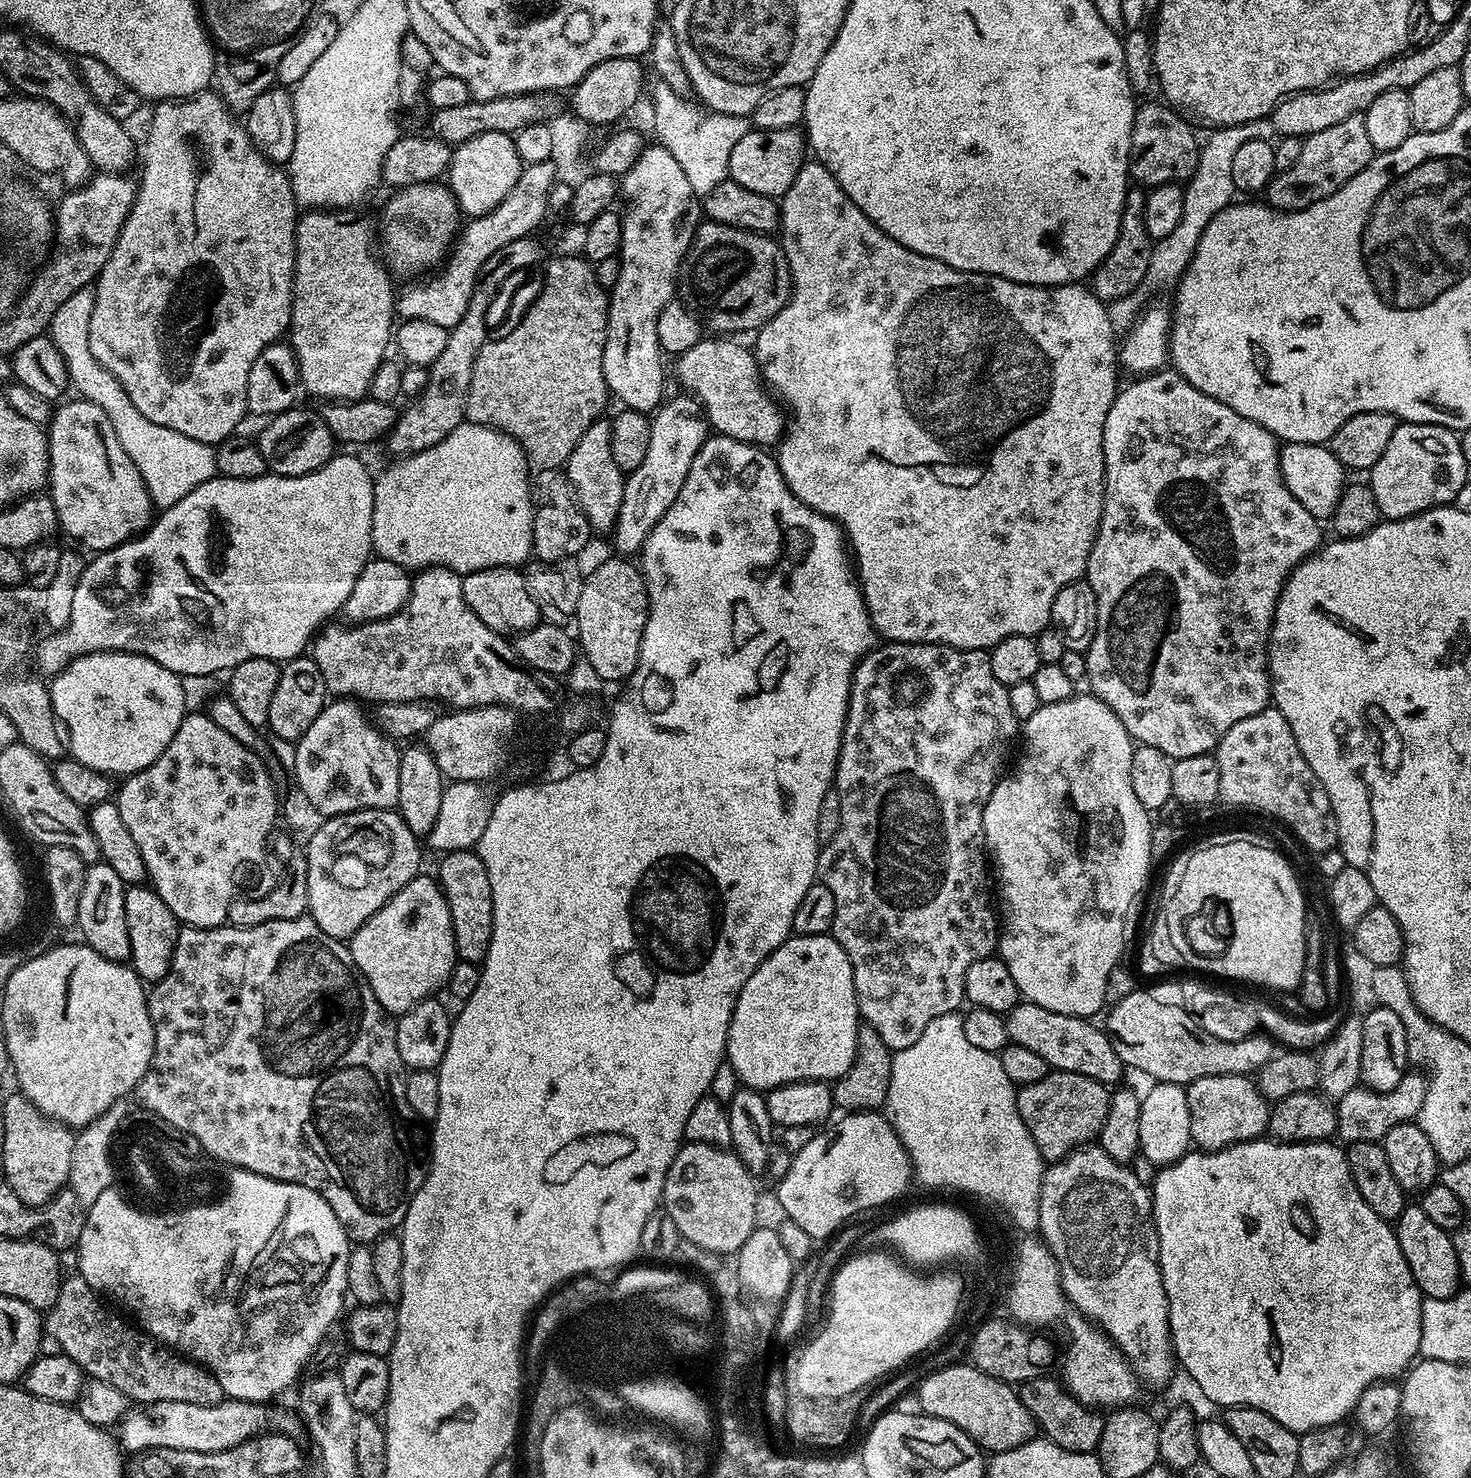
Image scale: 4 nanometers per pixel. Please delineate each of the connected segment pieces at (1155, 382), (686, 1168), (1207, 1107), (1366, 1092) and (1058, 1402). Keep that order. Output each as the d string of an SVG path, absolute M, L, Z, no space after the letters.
M1161 370L1141 375L1133 384L1117 391L1114 402L1106 414L1104 427L1104 505L1102 518L1088 556L1088 585L1096 595L1096 629L1086 659L1091 695L1098 697L1126 726L1136 744L1158 746L1162 754L1173 760L1194 758L1215 753L1218 742L1242 718L1250 718L1269 707L1272 685L1268 683L1268 635L1276 600L1284 588L1284 581L1304 559L1321 547L1321 521L1290 494L1280 473L1281 445L1258 422L1242 418L1238 410L1222 406L1210 394L1202 394L1182 374L1175 370Z
M699 1142L681 1143L678 1154L672 1160L666 1174L662 1208L674 1218L681 1237L706 1251L719 1254L735 1254L740 1251L742 1242L750 1238L752 1231L758 1227L756 1220L756 1180L748 1167L737 1158L736 1153L727 1148L716 1148L713 1144Z
M1251 1075L1203 1076L1187 1085L1190 1106L1190 1134L1200 1150L1228 1148L1247 1140L1259 1140L1268 1132L1270 1102L1260 1093Z
M1409 1070L1402 1082L1394 1086L1392 1092L1376 1092L1372 1088L1357 1086L1335 1101L1336 1136L1341 1141L1354 1142L1383 1141L1384 1136L1394 1126L1415 1121L1422 1108L1422 1100L1427 1090L1427 1079L1423 1071Z
M1048 1374L1035 1376L1033 1380L1025 1380L1023 1384L1019 1385L1018 1391L1022 1406L1030 1410L1039 1431L1047 1439L1062 1446L1062 1450L1095 1453L1098 1442L1102 1438L1104 1416L1097 1414L1088 1405L1078 1402L1059 1379L1051 1380L1050 1377L1051 1375Z

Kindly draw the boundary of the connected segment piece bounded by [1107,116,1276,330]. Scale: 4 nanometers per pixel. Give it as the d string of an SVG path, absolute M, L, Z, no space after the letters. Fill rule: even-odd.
M1267 116L1258 118L1254 122L1246 122L1229 128L1218 128L1211 133L1208 141L1199 145L1200 157L1194 174L1186 181L1184 188L1184 201L1182 202L1182 222L1174 229L1174 234L1155 241L1150 266L1146 270L1142 288L1130 293L1126 298L1118 298L1107 305L1108 317L1113 329L1127 330L1140 315L1142 309L1149 303L1144 291L1156 292L1159 288L1175 285L1184 272L1188 261L1194 258L1196 243L1202 238L1202 230L1210 226L1210 218L1218 214L1229 204L1233 203L1237 195L1234 186L1234 177L1230 171L1234 163L1234 150L1239 150L1242 145L1251 140L1272 140L1276 136L1274 122ZM1148 300L1148 301L1147 301Z

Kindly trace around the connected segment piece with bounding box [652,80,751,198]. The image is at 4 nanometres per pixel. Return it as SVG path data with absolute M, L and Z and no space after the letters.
M655 81L652 88L652 126L657 145L666 148L681 167L693 193L698 198L714 190L728 177L730 153L735 143L750 131L751 121L740 115L707 112L685 96L675 94L670 86Z

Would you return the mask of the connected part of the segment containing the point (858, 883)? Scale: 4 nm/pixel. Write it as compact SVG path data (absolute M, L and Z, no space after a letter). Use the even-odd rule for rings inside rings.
M884 642L879 646L873 647L872 651L860 657L860 663L856 665L854 674L852 675L852 689L848 695L848 717L844 720L844 738L840 742L840 757L836 759L836 774L834 777L834 791L840 799L840 825L838 830L827 840L820 849L820 857L816 863L816 875L819 883L828 887L830 894L834 894L834 922L832 923L831 936L836 939L838 946L842 946L842 950L846 950L846 958L850 958L852 969L854 970L854 990L856 991L856 1001L860 1007L860 1015L863 1023L869 1024L874 1030L878 1030L878 1038L882 1038L882 1042L886 1042L886 1046L891 1048L893 1053L906 1050L906 1046L914 1046L914 1042L918 1042L922 1030L926 1030L926 1026L930 1026L930 1022L934 1022L934 1018L942 1018L942 1014L950 1014L957 1011L965 1003L964 983L966 982L966 970L970 970L970 966L974 962L978 962L982 958L993 955L998 948L998 912L992 909L992 900L988 897L988 884L990 888L990 872L986 867L986 845L984 843L984 827L982 826L982 814L986 802L990 798L990 794L994 790L994 786L1000 781L1002 773L1005 771L1004 759L1008 756L1008 747L1012 744L1012 739L1018 736L1018 721L1014 710L1010 710L1010 698L1005 684L998 682L998 678L994 678L994 673L990 670L990 662L988 661L988 652L978 648L951 648L945 644L897 644L895 642ZM899 672L913 672L916 676L924 679L924 697L917 702L913 708L903 708L898 701L892 697L892 679Z

